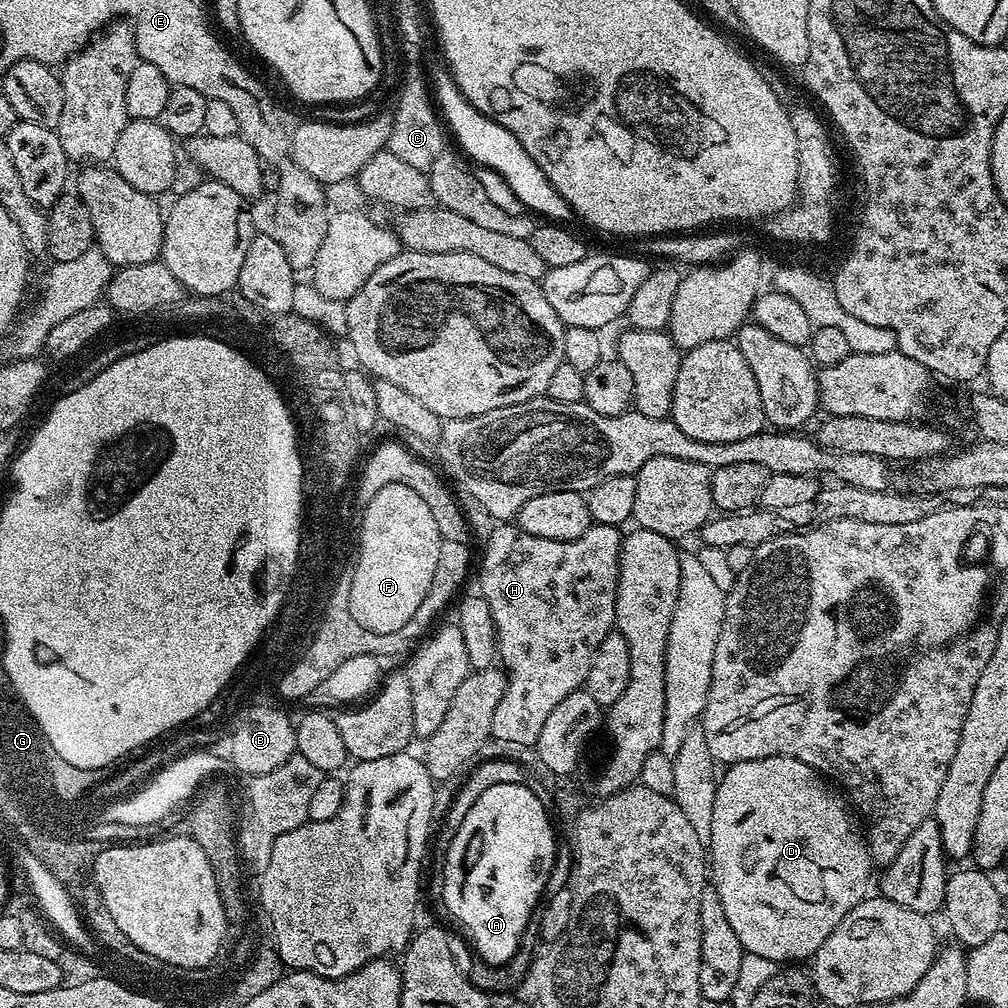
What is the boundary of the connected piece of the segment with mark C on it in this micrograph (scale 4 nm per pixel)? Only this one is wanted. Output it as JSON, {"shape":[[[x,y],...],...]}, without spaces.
{"shape":[[[409,44],[404,48],[405,83],[400,90],[396,110],[392,112],[391,136],[386,148],[387,151],[409,163],[410,166],[427,171],[434,164],[434,159],[446,150],[446,144],[444,144],[446,132],[434,103],[422,49]]]}

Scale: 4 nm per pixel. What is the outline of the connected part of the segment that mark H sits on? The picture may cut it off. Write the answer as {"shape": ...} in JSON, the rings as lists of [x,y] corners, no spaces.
{"shape":[[[500,522],[493,527],[492,533],[483,545],[483,548],[485,547],[484,557],[481,560],[479,557],[478,560],[478,568],[480,564],[480,588],[478,588],[478,592],[490,606],[490,614],[496,627],[497,649],[512,648],[512,653],[508,656],[508,664],[506,663],[508,685],[502,694],[502,700],[498,702],[498,710],[494,710],[491,739],[502,742],[518,742],[529,746],[535,745],[538,734],[542,734],[542,725],[546,723],[550,710],[554,710],[554,706],[558,706],[558,702],[562,702],[562,698],[566,698],[566,694],[579,692],[584,688],[584,679],[590,670],[594,650],[598,650],[602,638],[606,638],[608,633],[613,631],[616,623],[616,578],[620,569],[621,539],[621,529],[614,524],[592,523],[582,535],[573,540],[555,540],[554,538],[540,538],[538,534],[526,534],[526,530],[522,530],[512,522]]]}

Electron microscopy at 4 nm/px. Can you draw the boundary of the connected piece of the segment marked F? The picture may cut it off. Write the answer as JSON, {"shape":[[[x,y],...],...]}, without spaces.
{"shape":[[[405,484],[379,485],[373,491],[370,502],[363,505],[362,512],[364,517],[360,520],[360,553],[356,556],[356,569],[348,584],[348,601],[350,614],[358,621],[358,626],[379,637],[382,634],[394,634],[394,630],[402,630],[402,626],[414,618],[414,610],[422,606],[422,598],[426,598],[434,582],[441,538],[438,522],[434,522],[430,506],[422,502],[422,494],[410,490],[410,486]]]}

